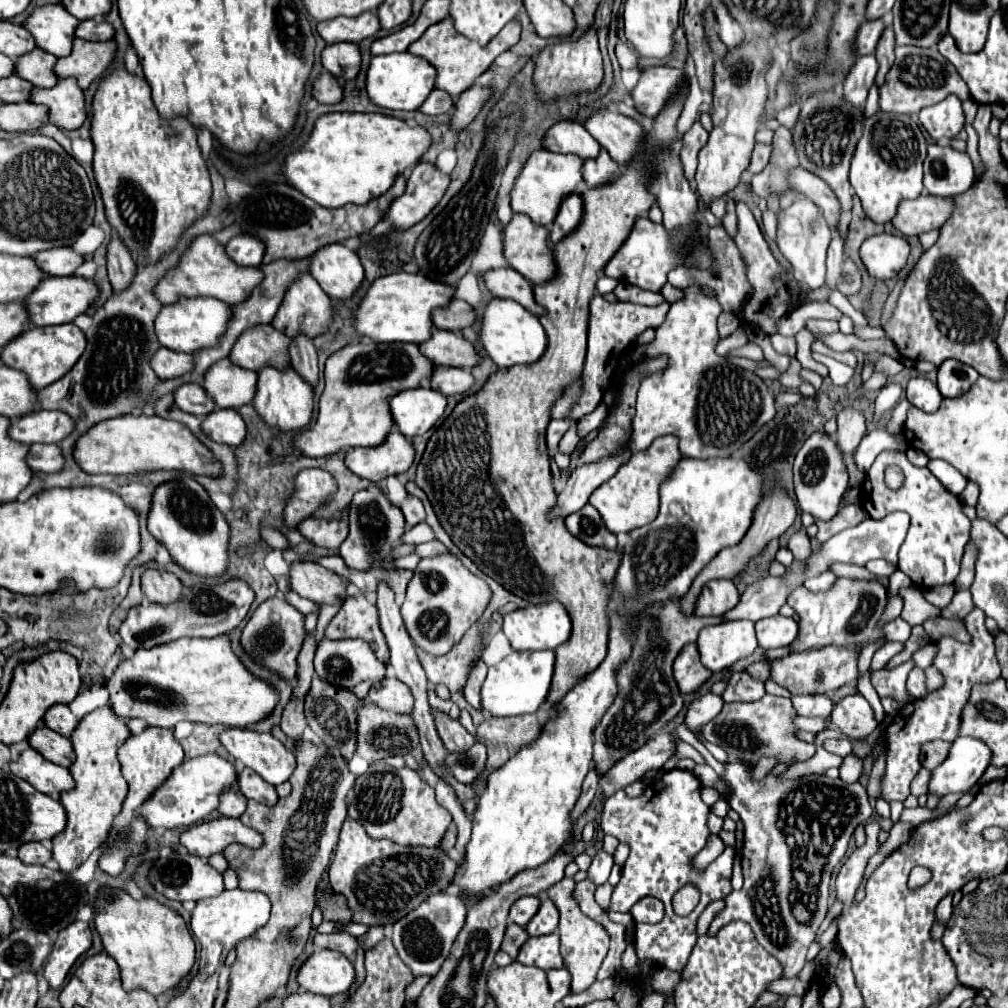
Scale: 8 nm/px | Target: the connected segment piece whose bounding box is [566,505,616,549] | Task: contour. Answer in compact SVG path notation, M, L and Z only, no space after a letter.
M584 505L580 511L568 515L566 527L572 535L588 545L604 545L608 549L616 549L616 535L604 527L600 513L592 505Z

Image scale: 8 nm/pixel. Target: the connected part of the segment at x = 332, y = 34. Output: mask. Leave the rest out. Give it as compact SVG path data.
M362 13L358 17L336 17L332 21L318 23L318 35L330 45L330 43L360 43L366 37L372 37L378 29L378 17L376 13Z

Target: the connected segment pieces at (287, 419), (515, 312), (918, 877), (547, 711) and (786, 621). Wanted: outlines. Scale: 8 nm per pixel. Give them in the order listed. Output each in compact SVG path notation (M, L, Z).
M288 365L286 369L266 367L258 371L258 385L254 395L254 407L260 413L260 417L280 431L300 431L310 423L312 415L312 387Z
M490 299L490 303L484 307L482 325L478 331L478 341L484 347L486 357L490 357L500 369L520 365L520 363L532 363L542 357L546 349L546 333L538 321L536 315L524 311L522 305L518 305L512 299Z
M914 867L912 873L910 873L908 885L910 885L910 887L918 887L918 885L924 885L928 879L930 879L930 871L928 871L928 869L924 869L924 867Z
M542 705L536 713L530 715L520 715L520 717L492 717L486 719L484 723L478 725L478 741L486 745L488 749L488 765L484 769L484 777L480 777L480 781L476 781L476 785L472 785L476 791L484 789L488 775L496 769L500 769L512 755L516 755L516 749L522 749L524 745L530 745L532 741L536 741L536 737L540 735L540 729L544 727L544 721L548 721L548 717L552 717L552 713L556 713L556 705Z
M774 615L756 621L756 637L762 649L786 647L798 635L798 623L792 617Z

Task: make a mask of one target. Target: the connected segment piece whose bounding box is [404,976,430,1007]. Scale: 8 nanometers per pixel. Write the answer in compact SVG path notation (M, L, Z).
M426 976L417 977L412 981L412 983L405 990L405 1007L407 1007L412 1000L419 997L429 981L430 977Z

